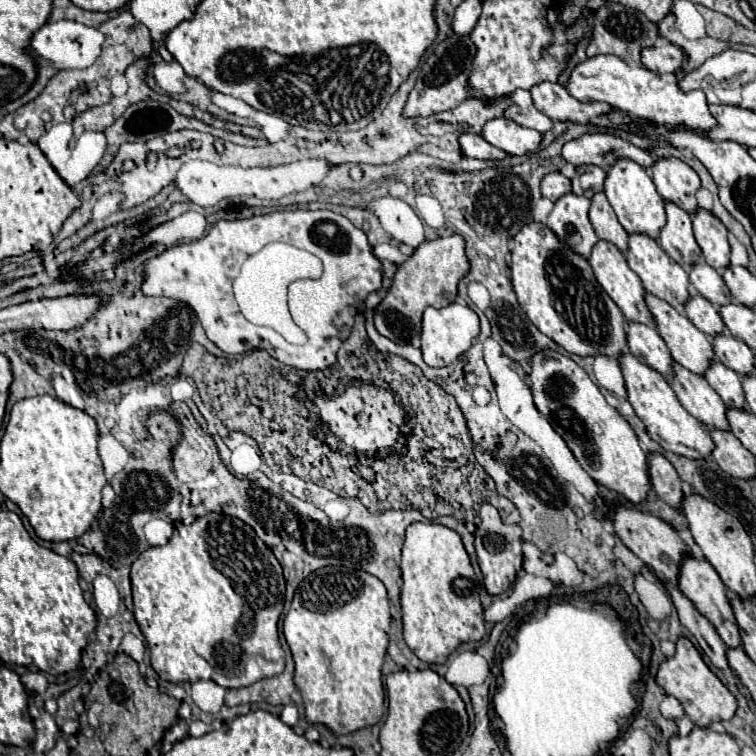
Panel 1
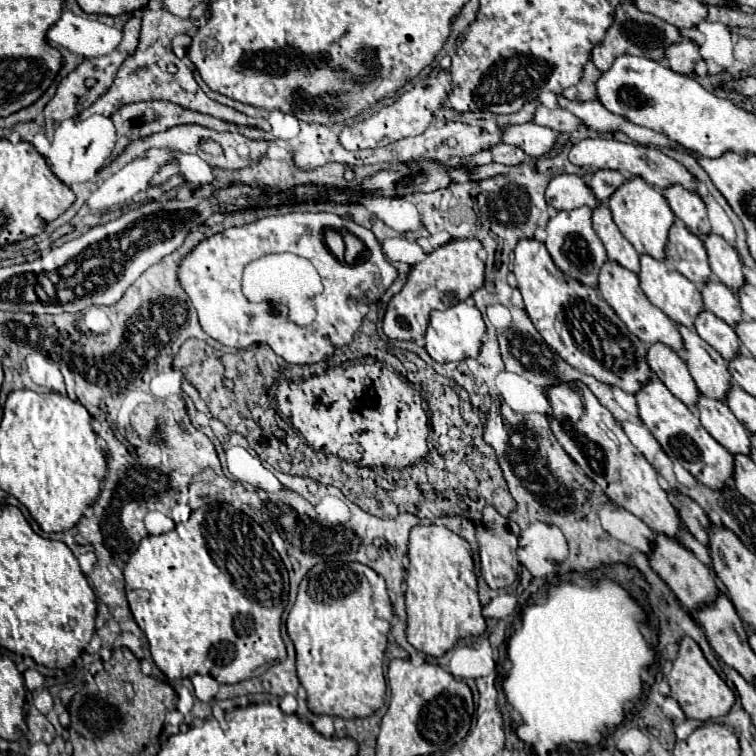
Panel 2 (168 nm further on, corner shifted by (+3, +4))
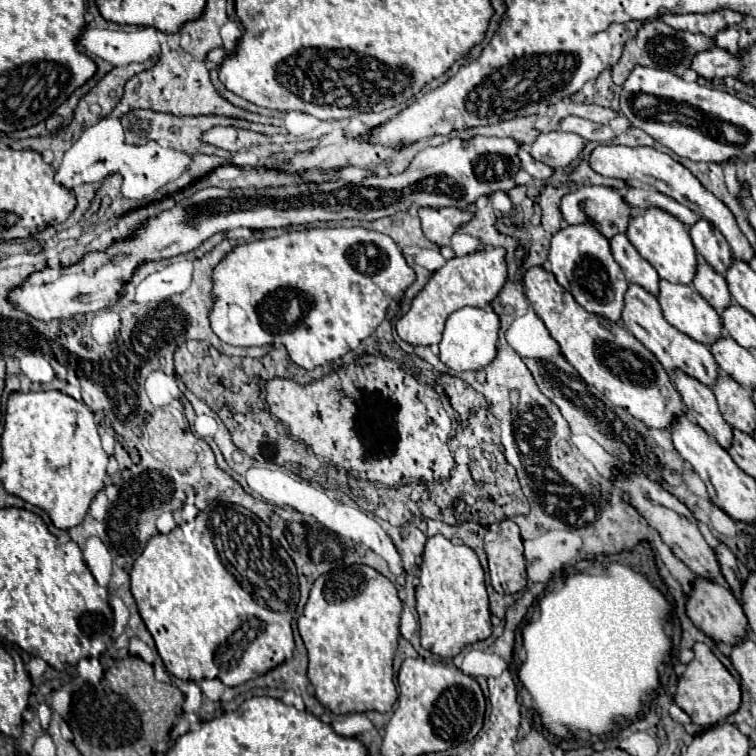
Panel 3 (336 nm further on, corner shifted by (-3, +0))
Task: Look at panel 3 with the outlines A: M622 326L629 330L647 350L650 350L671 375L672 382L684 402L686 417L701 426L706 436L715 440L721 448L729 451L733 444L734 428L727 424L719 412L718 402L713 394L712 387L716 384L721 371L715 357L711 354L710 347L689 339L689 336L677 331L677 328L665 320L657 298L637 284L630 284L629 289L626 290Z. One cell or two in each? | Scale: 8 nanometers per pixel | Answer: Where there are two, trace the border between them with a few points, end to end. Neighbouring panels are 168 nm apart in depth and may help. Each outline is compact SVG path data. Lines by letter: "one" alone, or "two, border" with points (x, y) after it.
A: two, border (671, 376), (677, 370), (680, 370), (711, 388)

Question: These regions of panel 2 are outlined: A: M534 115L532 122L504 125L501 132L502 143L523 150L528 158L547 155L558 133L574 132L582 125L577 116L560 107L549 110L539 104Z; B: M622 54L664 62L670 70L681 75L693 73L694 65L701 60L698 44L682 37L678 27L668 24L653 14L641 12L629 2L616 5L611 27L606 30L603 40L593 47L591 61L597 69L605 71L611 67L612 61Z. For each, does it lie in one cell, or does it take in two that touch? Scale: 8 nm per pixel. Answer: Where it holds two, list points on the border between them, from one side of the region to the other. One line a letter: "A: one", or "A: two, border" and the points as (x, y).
A: two, border (531, 122), (550, 127), (557, 133)
B: two, border (682, 37), (671, 43), (663, 51), (663, 61)

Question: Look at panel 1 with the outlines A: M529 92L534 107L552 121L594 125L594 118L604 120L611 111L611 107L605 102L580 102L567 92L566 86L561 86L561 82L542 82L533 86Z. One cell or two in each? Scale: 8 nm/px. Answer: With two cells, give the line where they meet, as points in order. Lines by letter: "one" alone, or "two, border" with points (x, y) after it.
A: one

